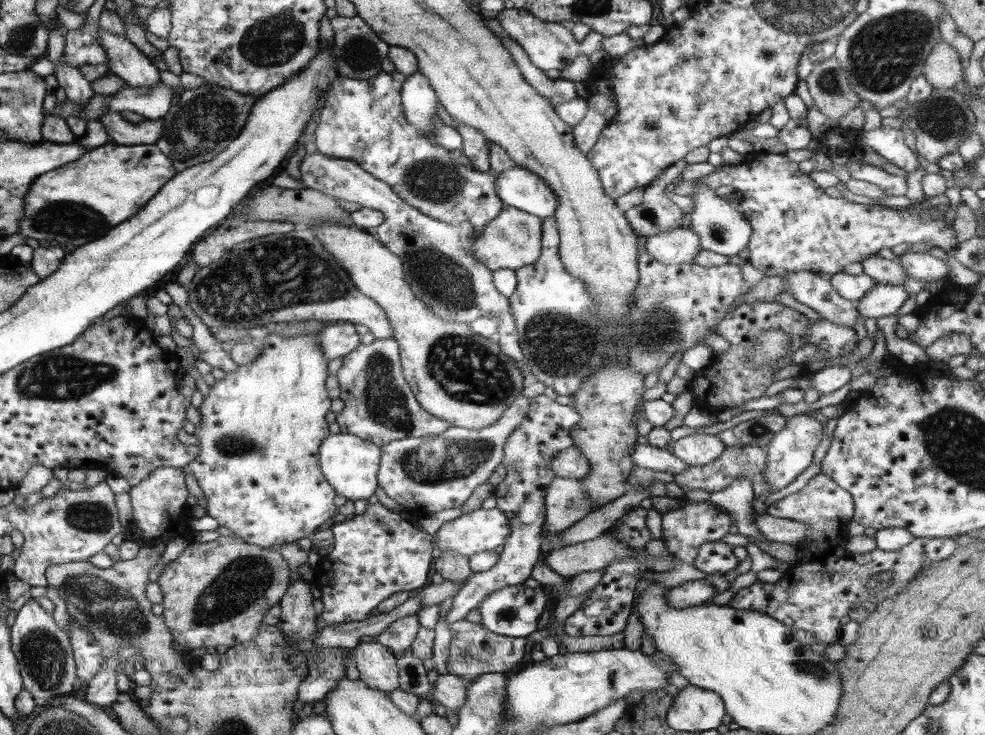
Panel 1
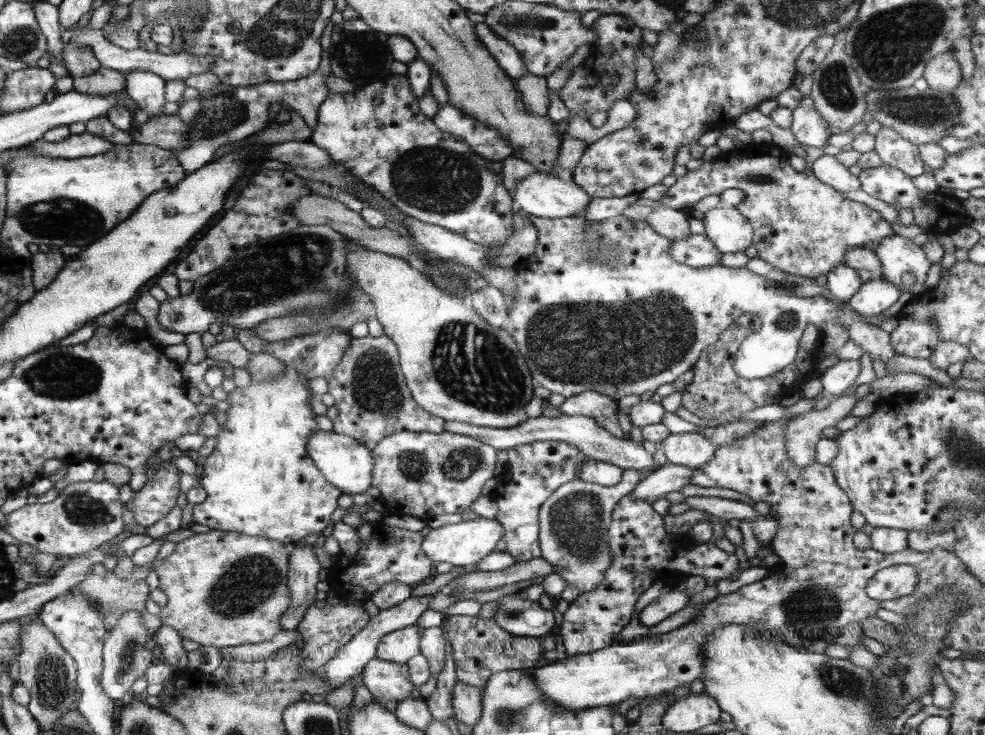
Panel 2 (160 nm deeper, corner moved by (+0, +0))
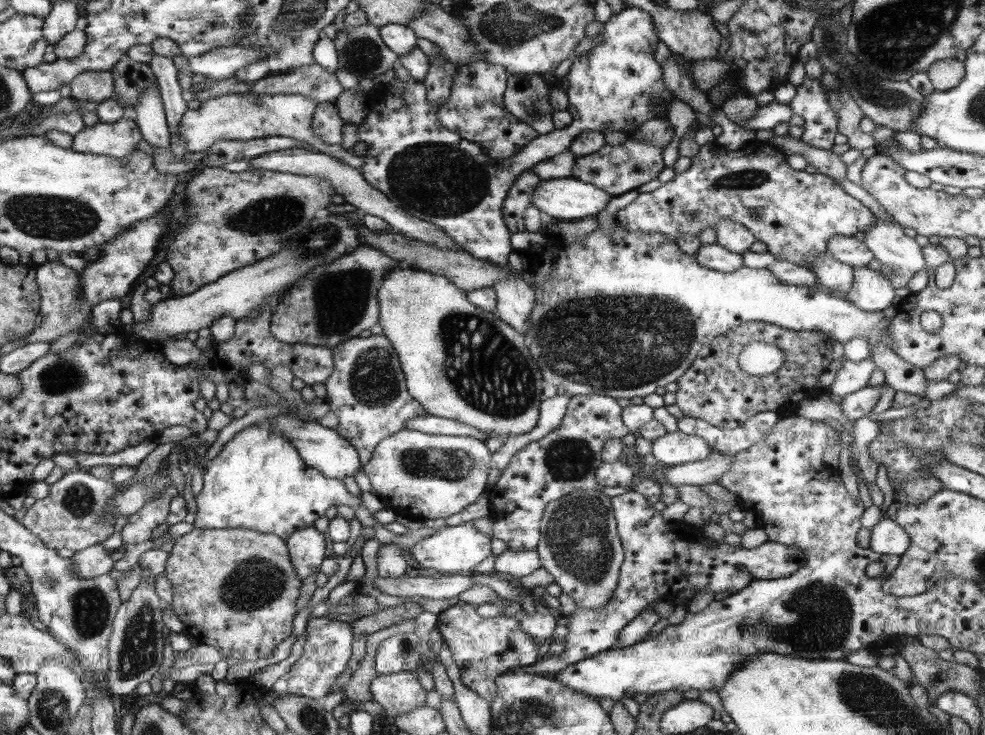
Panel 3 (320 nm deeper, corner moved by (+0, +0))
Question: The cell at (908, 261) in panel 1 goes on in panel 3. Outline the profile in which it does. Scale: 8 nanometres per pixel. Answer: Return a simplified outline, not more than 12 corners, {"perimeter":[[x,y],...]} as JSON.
{"perimeter":[[876,219],[863,243],[895,289],[926,268],[923,247]]}

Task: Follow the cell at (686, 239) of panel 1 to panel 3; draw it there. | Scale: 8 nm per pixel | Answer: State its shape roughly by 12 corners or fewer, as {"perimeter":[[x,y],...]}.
{"perimeter":[[718,243],[701,244],[700,266],[732,273],[744,265],[741,254]]}

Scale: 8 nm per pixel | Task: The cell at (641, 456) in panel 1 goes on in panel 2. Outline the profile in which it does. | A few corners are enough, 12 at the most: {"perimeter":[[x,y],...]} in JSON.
{"perimeter":[[540,415],[514,428],[445,421],[444,431],[496,450],[541,440],[576,446],[625,470],[655,467],[641,444],[589,416]]}

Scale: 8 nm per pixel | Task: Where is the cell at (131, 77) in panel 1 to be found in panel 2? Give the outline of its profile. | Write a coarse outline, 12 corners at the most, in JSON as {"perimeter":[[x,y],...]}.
{"perimeter":[[148,71],[125,73],[125,92],[143,120],[163,116],[167,79]]}

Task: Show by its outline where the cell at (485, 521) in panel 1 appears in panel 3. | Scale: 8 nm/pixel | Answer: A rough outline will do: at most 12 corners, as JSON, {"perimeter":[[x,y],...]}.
{"perimeter":[[473,522],[446,526],[411,548],[444,575],[473,575],[494,552]]}

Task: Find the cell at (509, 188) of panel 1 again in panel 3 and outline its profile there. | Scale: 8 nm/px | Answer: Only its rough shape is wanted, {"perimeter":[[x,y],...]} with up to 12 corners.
{"perimeter":[[566,177],[541,180],[532,204],[550,217],[579,221],[613,195]]}

